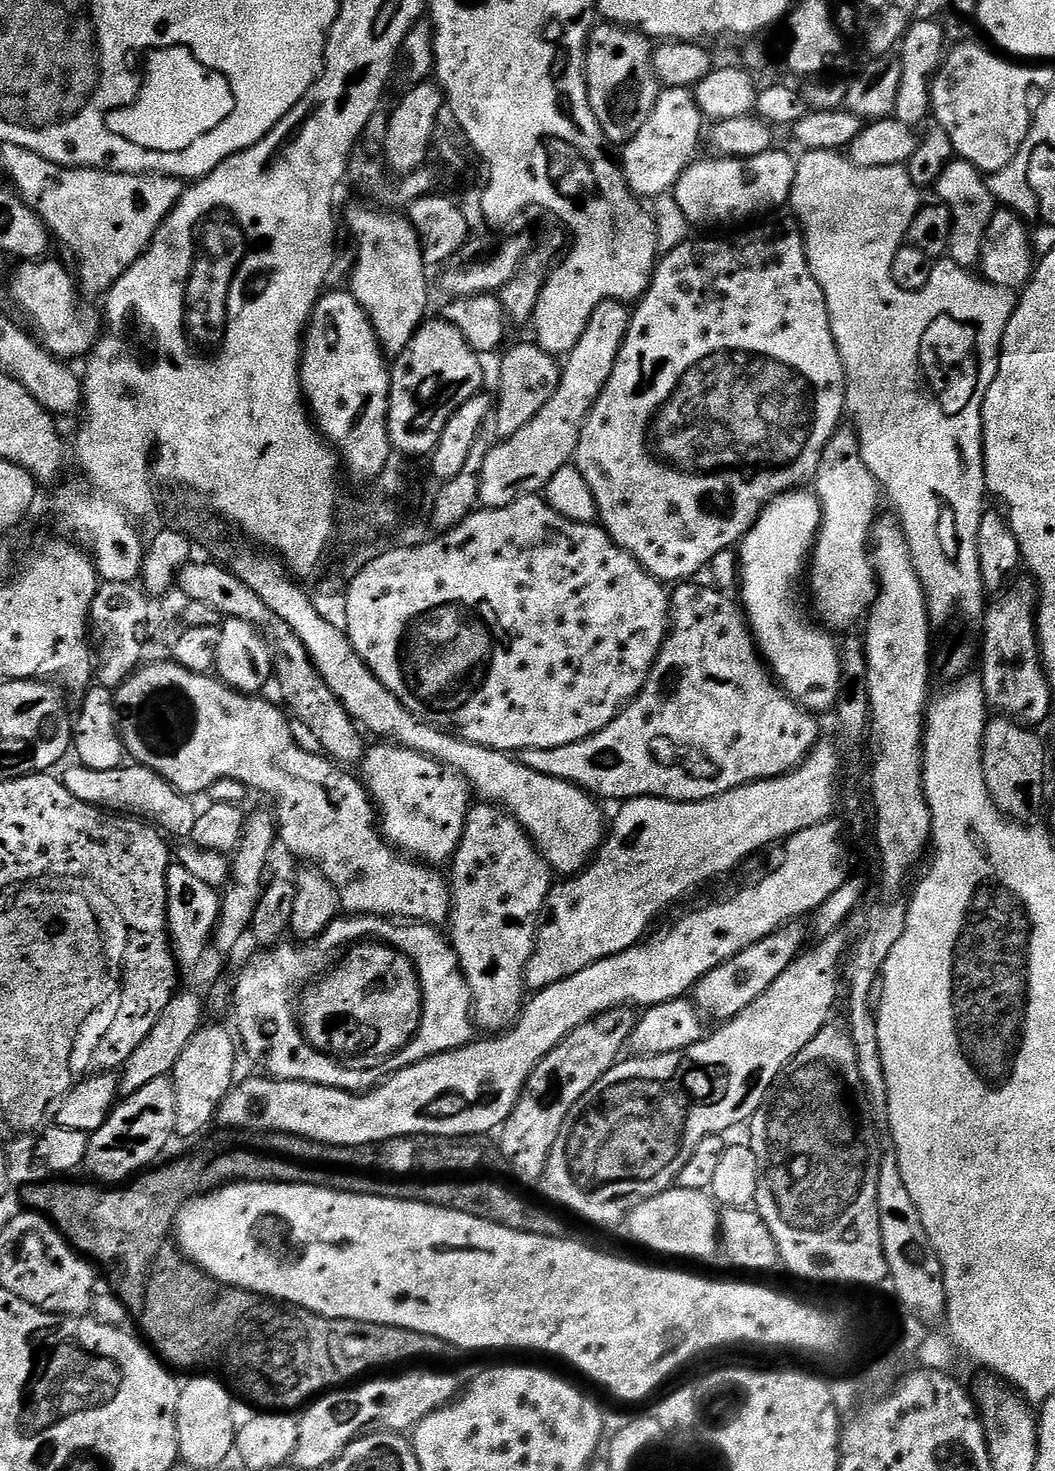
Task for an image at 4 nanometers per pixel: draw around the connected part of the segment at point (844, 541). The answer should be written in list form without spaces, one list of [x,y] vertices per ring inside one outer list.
[[[852,430],[836,431],[822,450],[820,465],[814,477],[814,495],[820,501],[820,532],[816,536],[816,546],[810,557],[810,576],[812,572],[812,604],[829,629],[848,628],[867,617],[875,605],[878,595],[876,569],[870,559],[870,537],[873,527],[881,515],[882,489],[879,482],[866,470],[860,457],[860,443]]]

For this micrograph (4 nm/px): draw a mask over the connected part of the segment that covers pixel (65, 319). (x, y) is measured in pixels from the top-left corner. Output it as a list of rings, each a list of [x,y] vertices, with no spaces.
[[[52,259],[21,263],[20,269],[8,280],[8,292],[20,307],[21,314],[28,319],[27,327],[50,355],[57,358],[83,357],[91,352],[101,335],[102,320],[96,317],[94,309],[83,304],[85,301],[78,291],[73,273],[69,269],[68,273],[58,261]]]

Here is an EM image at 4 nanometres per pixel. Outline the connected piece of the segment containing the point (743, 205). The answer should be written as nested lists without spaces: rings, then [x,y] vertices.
[[[773,150],[749,160],[731,158],[697,159],[676,180],[674,197],[692,226],[728,224],[731,220],[748,220],[763,212],[772,212],[792,198],[796,166],[793,157]]]

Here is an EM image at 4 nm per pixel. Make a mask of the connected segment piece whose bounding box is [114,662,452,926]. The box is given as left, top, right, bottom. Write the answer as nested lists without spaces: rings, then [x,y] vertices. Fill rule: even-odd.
[[[175,662],[168,664],[148,664],[145,663],[136,669],[132,675],[124,681],[123,684],[115,689],[115,713],[118,717],[119,733],[121,742],[124,744],[124,751],[129,757],[133,756],[135,763],[142,768],[154,770],[162,777],[171,788],[177,788],[179,792],[184,793],[189,798],[196,798],[196,795],[207,793],[210,786],[219,780],[237,780],[244,784],[245,789],[261,792],[264,796],[269,796],[276,803],[274,815],[278,825],[278,840],[281,845],[285,844],[294,855],[300,860],[307,862],[316,871],[320,872],[328,879],[330,886],[336,891],[336,897],[340,900],[341,909],[348,914],[359,914],[361,916],[378,916],[381,918],[403,918],[408,922],[419,922],[421,924],[431,924],[440,926],[449,919],[450,909],[452,907],[452,898],[450,895],[450,884],[447,879],[439,876],[435,867],[429,866],[423,862],[417,862],[399,851],[393,850],[386,843],[381,829],[378,827],[378,812],[372,803],[371,796],[368,795],[363,783],[351,771],[345,770],[341,765],[317,754],[315,751],[307,752],[304,748],[296,745],[296,740],[292,737],[292,732],[288,729],[289,717],[285,709],[279,703],[271,704],[268,700],[262,699],[259,695],[243,695],[233,691],[220,680],[213,678],[208,674],[191,672],[182,665]]]

